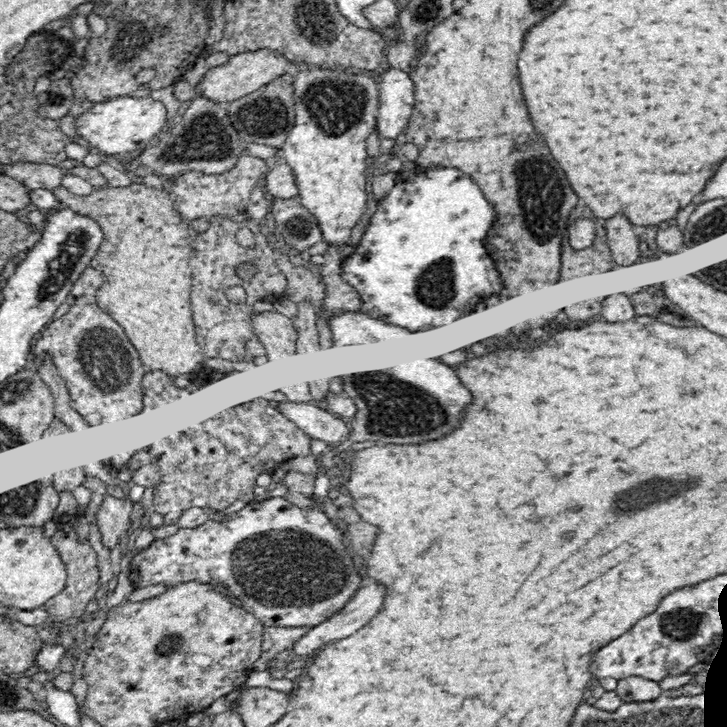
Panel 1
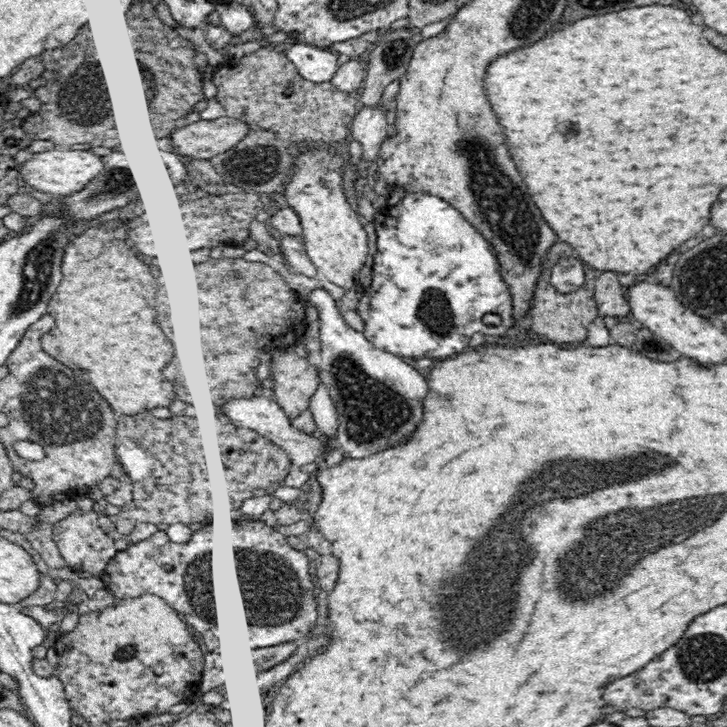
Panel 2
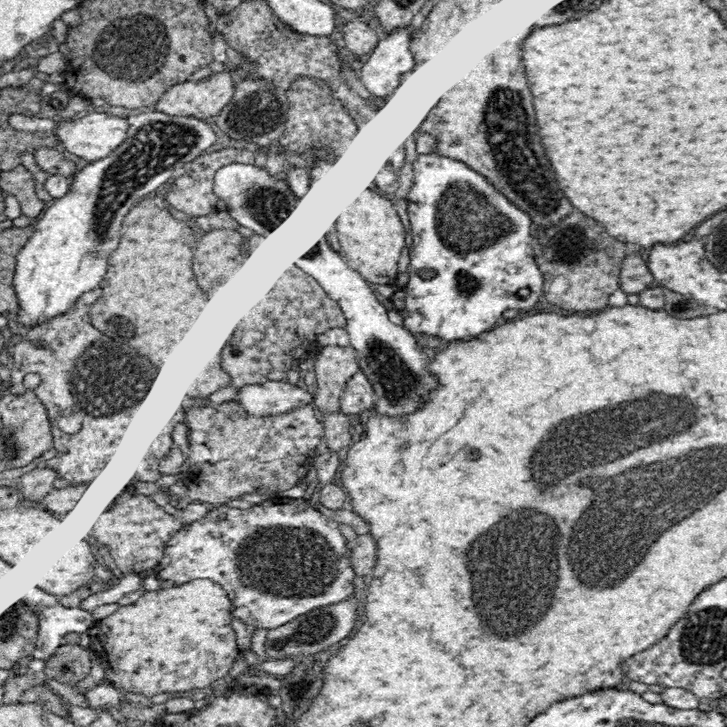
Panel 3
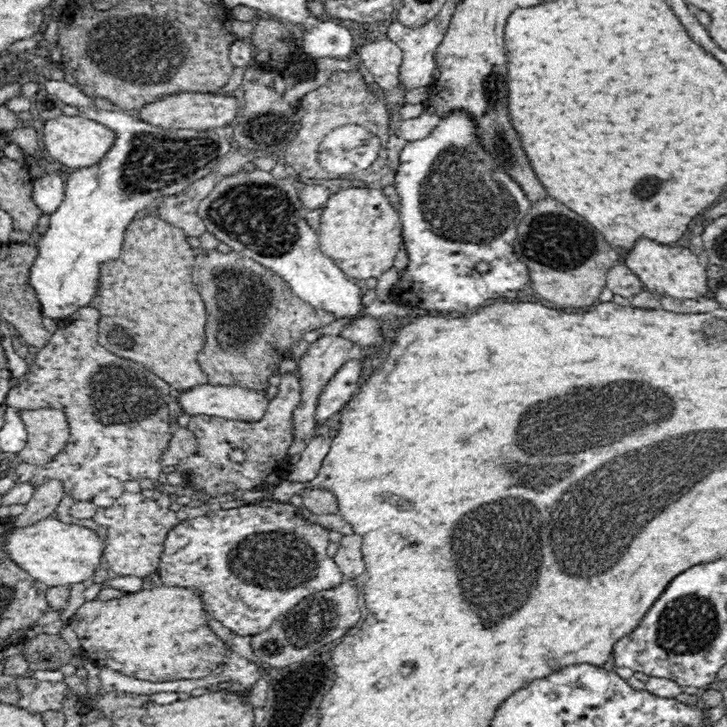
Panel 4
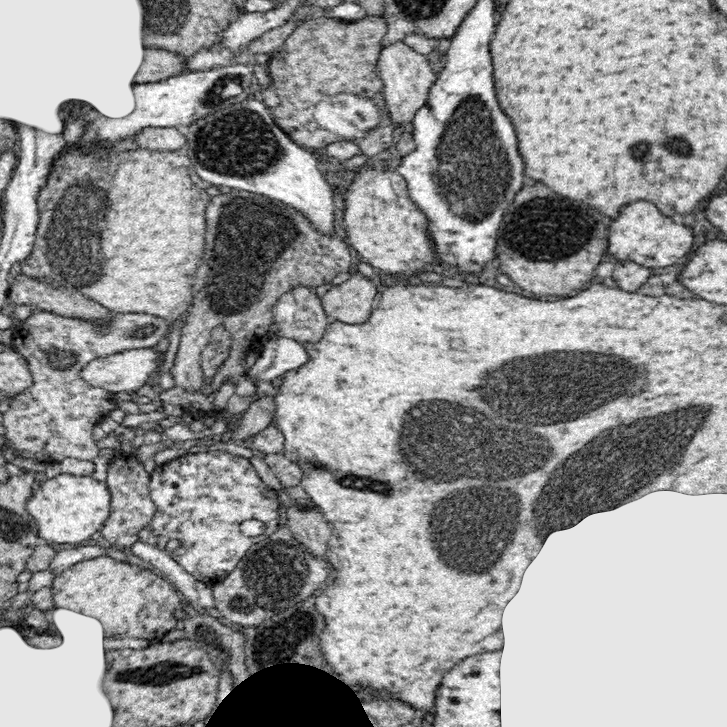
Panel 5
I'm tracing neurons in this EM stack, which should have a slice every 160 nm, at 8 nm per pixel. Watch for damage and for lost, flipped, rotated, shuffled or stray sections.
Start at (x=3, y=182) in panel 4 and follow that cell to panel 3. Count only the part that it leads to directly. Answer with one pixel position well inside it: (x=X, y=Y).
(x=19, y=184)

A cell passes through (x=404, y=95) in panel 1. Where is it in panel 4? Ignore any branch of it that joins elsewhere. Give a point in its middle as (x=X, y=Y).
(x=419, y=69)

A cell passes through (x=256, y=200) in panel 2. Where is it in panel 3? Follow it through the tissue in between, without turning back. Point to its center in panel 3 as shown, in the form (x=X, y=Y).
(x=195, y=192)

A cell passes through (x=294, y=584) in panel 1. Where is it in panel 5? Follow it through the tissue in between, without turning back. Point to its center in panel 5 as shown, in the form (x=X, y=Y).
(x=199, y=501)

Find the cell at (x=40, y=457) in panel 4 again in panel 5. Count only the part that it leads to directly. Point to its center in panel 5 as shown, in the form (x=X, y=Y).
(x=12, y=374)

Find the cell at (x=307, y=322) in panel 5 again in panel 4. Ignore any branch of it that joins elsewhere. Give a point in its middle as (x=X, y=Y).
(x=212, y=471)

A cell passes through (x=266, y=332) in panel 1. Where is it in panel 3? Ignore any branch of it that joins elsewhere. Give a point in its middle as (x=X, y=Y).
(x=336, y=365)

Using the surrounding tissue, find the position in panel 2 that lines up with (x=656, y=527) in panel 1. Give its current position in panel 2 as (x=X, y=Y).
(x=665, y=560)

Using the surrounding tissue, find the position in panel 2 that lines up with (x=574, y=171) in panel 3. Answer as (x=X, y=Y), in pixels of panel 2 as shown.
(x=540, y=193)

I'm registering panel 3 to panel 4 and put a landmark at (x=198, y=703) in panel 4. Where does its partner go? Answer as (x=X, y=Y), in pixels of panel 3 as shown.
(x=205, y=705)

